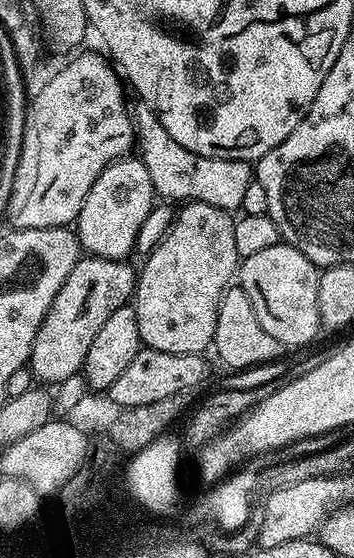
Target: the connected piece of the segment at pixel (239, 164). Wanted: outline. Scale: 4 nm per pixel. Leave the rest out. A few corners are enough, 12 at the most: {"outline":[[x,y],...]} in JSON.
{"outline":[[145,106],[136,152],[166,202],[234,214],[252,168],[184,150]]}

